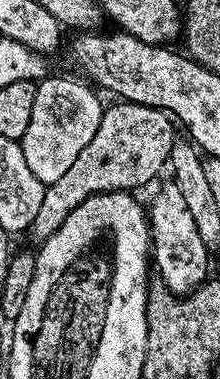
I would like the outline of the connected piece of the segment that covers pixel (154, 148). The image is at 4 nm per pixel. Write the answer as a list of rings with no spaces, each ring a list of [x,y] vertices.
[[[115,101],[112,107],[108,106],[101,117],[101,125],[97,125],[97,133],[89,140],[89,145],[81,149],[77,161],[69,165],[67,172],[57,181],[46,184],[41,197],[41,209],[37,209],[37,217],[33,217],[29,228],[29,235],[36,239],[36,244],[41,245],[61,225],[61,221],[71,212],[78,203],[97,195],[100,191],[125,191],[134,192],[134,187],[143,187],[150,179],[159,175],[159,170],[168,166],[171,150],[177,138],[176,124],[172,116],[165,111],[159,111],[156,107],[146,107],[126,101]]]

